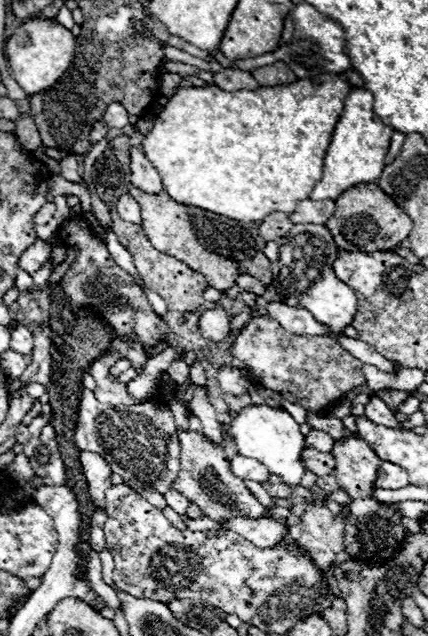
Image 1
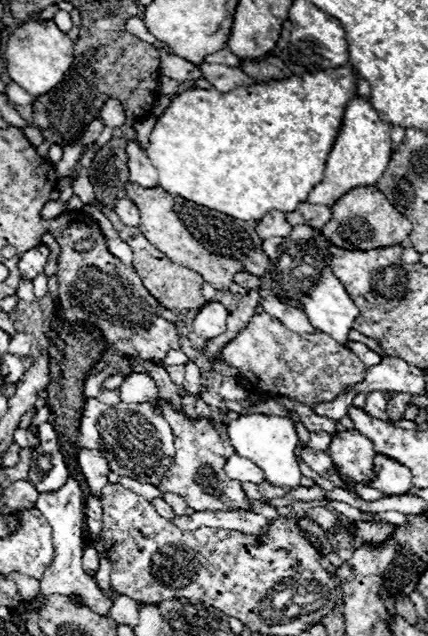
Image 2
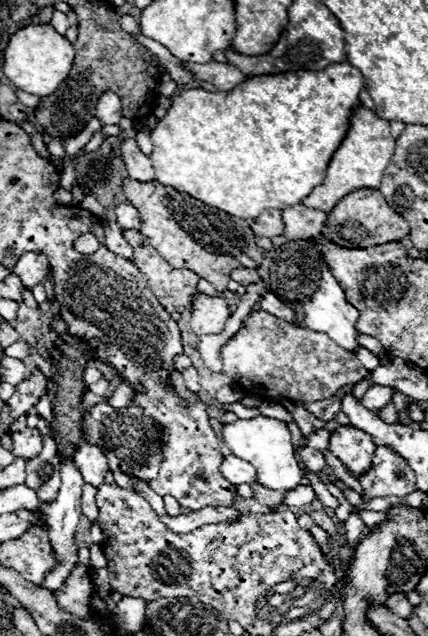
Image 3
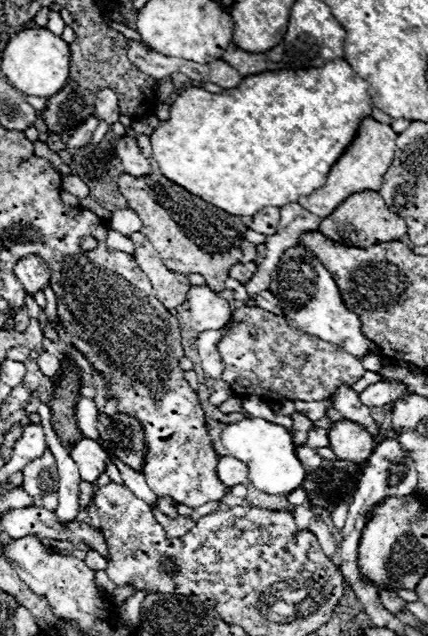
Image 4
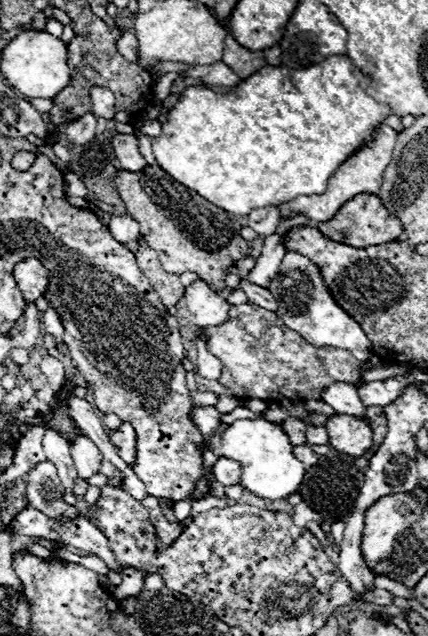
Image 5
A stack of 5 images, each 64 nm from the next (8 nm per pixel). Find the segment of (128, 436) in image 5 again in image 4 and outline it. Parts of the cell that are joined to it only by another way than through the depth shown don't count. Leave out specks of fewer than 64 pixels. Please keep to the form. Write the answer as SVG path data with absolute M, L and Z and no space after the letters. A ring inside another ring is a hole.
M116 412L112 420L100 418L98 432L100 432L100 438L114 448L116 458L120 458L132 470L142 472L146 442L144 442L142 426L136 418Z

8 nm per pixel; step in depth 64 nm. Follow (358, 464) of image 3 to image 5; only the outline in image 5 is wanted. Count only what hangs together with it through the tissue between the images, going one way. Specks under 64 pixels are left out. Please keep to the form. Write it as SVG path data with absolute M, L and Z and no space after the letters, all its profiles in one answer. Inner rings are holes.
M336 414L328 418L326 432L330 438L330 446L336 448L340 454L364 456L372 448L372 430L368 422L354 416Z

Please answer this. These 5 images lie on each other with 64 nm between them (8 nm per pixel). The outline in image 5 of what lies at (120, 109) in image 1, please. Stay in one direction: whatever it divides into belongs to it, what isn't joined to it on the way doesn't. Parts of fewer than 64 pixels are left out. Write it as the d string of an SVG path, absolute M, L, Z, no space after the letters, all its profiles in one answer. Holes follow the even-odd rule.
M92 88L92 114L96 118L106 118L106 120L114 120L116 116L116 96L112 90L108 88Z

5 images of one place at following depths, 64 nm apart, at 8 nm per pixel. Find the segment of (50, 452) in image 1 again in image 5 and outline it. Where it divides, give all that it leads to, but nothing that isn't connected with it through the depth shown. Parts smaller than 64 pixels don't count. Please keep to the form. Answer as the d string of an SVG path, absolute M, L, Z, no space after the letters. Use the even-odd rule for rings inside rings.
M44 460L44 464L36 464L36 468L28 472L26 498L32 508L36 510L40 508L40 512L44 512L50 518L56 518L56 516L78 518L78 510L74 506L68 506L62 500L60 478L50 460Z

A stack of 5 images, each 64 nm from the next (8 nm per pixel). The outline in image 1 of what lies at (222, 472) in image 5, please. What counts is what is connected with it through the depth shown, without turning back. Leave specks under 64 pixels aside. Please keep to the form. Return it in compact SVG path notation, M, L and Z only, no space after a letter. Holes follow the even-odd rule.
M236 456L230 462L230 468L234 472L234 476L242 478L242 480L256 480L256 482L266 482L272 474L268 472L268 468L264 468L264 464L260 464L258 460L246 458L246 456Z

